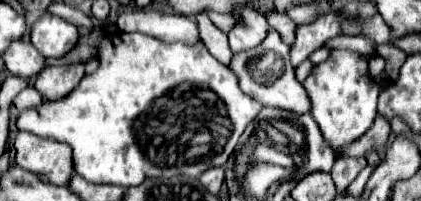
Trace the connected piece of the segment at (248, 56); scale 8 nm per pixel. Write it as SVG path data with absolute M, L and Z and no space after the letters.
M269 28L269 34L261 42L261 46L253 50L243 50L241 54L233 54L227 68L233 70L233 74L237 76L241 90L251 98L263 102L265 106L277 106L297 114L309 112L311 102L305 88L295 78L295 70L289 62L289 46L281 42L281 36L275 28Z

